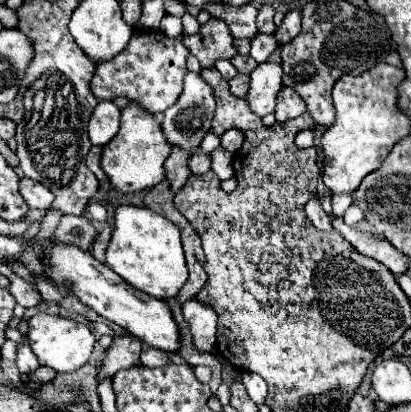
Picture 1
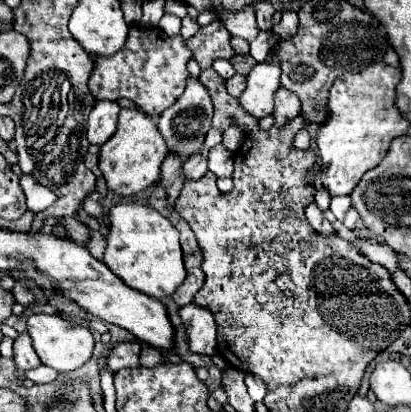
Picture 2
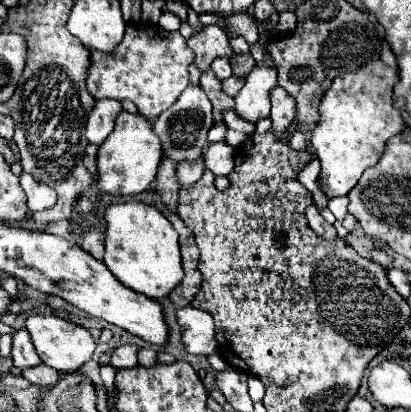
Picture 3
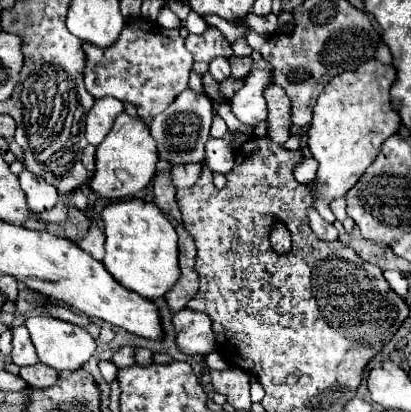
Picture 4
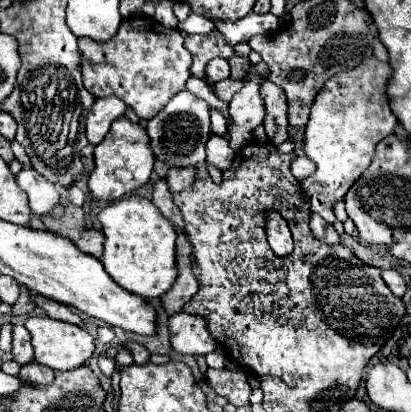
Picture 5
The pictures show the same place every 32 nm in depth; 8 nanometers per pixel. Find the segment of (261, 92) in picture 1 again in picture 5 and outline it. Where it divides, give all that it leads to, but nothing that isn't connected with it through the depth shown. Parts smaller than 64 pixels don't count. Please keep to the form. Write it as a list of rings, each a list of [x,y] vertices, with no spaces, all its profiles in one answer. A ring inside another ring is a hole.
[[[260,76],[252,78],[250,82],[244,84],[244,88],[240,92],[234,94],[232,102],[230,102],[230,118],[232,122],[228,124],[228,130],[226,130],[226,136],[228,136],[228,142],[230,142],[230,148],[232,150],[240,150],[244,144],[250,144],[252,142],[252,132],[262,124],[264,120],[264,102],[258,94],[258,84],[260,84]]]

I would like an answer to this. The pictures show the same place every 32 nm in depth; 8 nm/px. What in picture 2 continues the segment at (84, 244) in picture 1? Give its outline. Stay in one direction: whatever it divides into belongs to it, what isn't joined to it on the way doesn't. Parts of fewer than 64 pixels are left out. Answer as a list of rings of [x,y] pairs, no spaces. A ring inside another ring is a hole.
[[[70,216],[64,218],[62,223],[65,227],[65,235],[70,236],[74,242],[78,242],[78,244],[84,244],[86,242],[86,238],[88,238],[88,234],[90,234],[90,230],[88,230],[88,226],[84,226],[78,218],[74,218],[74,216]]]

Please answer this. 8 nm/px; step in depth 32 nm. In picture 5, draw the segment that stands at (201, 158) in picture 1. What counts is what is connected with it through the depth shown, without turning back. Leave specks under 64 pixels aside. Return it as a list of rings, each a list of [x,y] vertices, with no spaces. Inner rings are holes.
[[[170,168],[166,172],[164,180],[166,180],[170,192],[178,194],[194,182],[194,174],[196,174],[196,168]]]

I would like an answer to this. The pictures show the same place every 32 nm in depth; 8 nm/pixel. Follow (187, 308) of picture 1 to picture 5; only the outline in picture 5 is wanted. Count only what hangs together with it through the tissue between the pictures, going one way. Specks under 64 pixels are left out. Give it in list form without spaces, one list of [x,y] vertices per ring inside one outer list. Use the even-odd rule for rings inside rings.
[[[178,312],[170,316],[170,344],[180,354],[208,354],[216,350],[216,340],[210,336],[202,316]]]

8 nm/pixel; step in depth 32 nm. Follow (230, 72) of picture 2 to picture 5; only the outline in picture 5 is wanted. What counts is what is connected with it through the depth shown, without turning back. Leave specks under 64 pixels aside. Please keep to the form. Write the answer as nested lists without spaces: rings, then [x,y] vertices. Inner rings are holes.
[[[214,58],[208,62],[206,66],[206,78],[210,82],[220,82],[224,78],[230,76],[230,68],[228,68],[228,62],[224,58]]]

